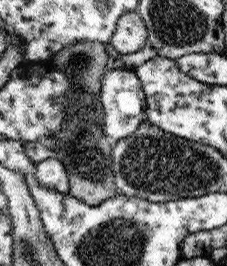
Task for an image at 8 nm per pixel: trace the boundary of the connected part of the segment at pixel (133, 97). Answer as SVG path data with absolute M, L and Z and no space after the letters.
M113 68L102 76L100 100L103 106L103 128L113 143L138 131L146 121L146 93L137 73L131 68Z

